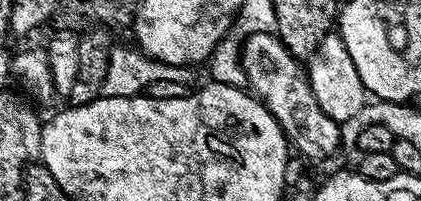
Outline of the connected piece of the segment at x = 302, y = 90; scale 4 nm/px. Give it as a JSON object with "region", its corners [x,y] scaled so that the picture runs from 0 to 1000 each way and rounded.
{"region":[[[651,164],[596,174],[570,234],[570,294],[589,443],[629,512],[684,701],[703,741],[705,726],[715,741],[720,781],[772,786],[808,736],[812,612],[777,577],[777,557],[758,537],[717,313],[691,279],[691,259],[667,214],[665,189]]]}

